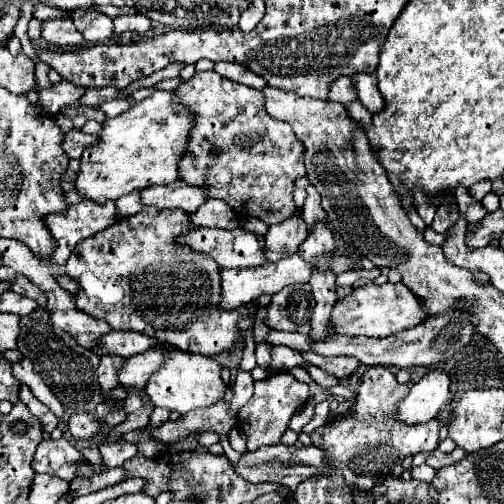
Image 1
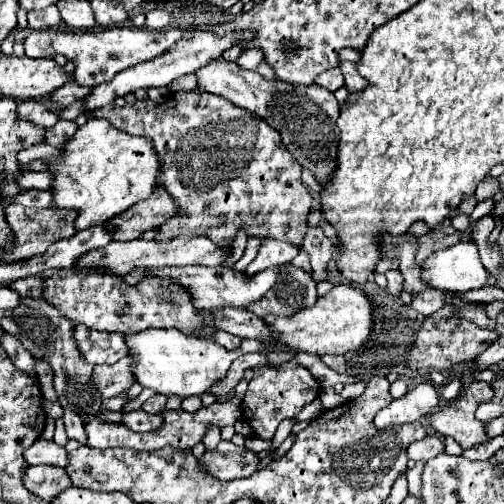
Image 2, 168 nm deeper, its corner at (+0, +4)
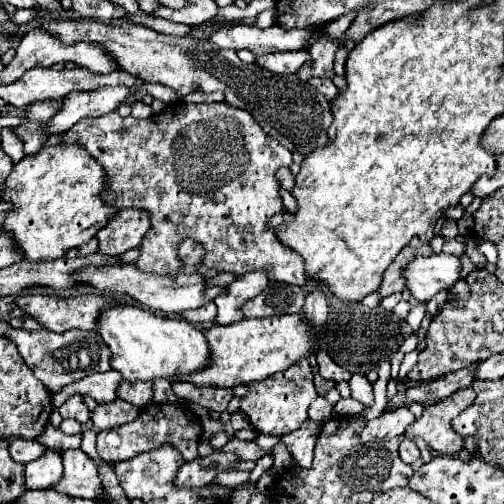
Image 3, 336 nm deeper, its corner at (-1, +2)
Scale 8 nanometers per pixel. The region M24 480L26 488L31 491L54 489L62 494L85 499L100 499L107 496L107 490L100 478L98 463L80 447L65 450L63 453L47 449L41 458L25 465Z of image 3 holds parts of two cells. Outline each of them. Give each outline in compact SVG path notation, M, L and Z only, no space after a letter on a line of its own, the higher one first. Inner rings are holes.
M80 447L65 450L61 453L61 459L64 466L63 479L54 486L56 492L85 499L107 496L98 463Z
M47 449L41 458L25 465L26 488L31 491L54 489L63 479L63 471L61 453Z

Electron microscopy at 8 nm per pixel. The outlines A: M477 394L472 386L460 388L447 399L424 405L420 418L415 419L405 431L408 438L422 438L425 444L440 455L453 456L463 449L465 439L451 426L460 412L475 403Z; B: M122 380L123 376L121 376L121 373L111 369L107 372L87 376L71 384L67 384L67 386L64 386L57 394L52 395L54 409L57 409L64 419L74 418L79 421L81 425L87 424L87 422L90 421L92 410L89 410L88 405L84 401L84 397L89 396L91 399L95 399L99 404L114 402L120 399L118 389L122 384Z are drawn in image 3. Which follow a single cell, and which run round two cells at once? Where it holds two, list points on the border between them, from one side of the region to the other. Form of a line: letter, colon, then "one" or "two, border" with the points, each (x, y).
A: one
B: two, border (84, 396), (80, 393), (73, 393), (57, 409)

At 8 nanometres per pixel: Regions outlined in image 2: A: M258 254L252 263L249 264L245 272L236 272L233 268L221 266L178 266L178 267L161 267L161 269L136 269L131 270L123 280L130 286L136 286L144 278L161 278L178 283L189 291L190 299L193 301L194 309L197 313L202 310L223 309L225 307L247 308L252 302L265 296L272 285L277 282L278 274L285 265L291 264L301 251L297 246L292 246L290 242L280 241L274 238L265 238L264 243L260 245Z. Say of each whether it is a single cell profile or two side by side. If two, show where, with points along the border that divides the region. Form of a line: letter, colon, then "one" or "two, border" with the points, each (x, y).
A: two, border (281, 268), (275, 265), (254, 274), (244, 272)

